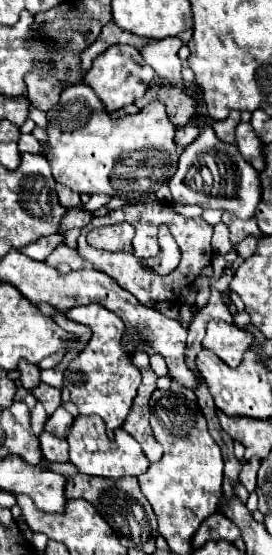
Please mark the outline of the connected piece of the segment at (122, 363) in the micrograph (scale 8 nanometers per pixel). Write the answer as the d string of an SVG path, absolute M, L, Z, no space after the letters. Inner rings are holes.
M101 303L73 307L67 311L67 317L87 325L93 331L93 337L89 339L87 347L73 361L69 361L69 367L65 369L65 387L69 389L71 401L77 405L79 413L99 415L107 425L107 433L111 435L111 431L121 427L127 419L137 395L137 387L141 383L139 369L131 363L129 355L121 347L123 321L115 313L107 311L107 307Z

